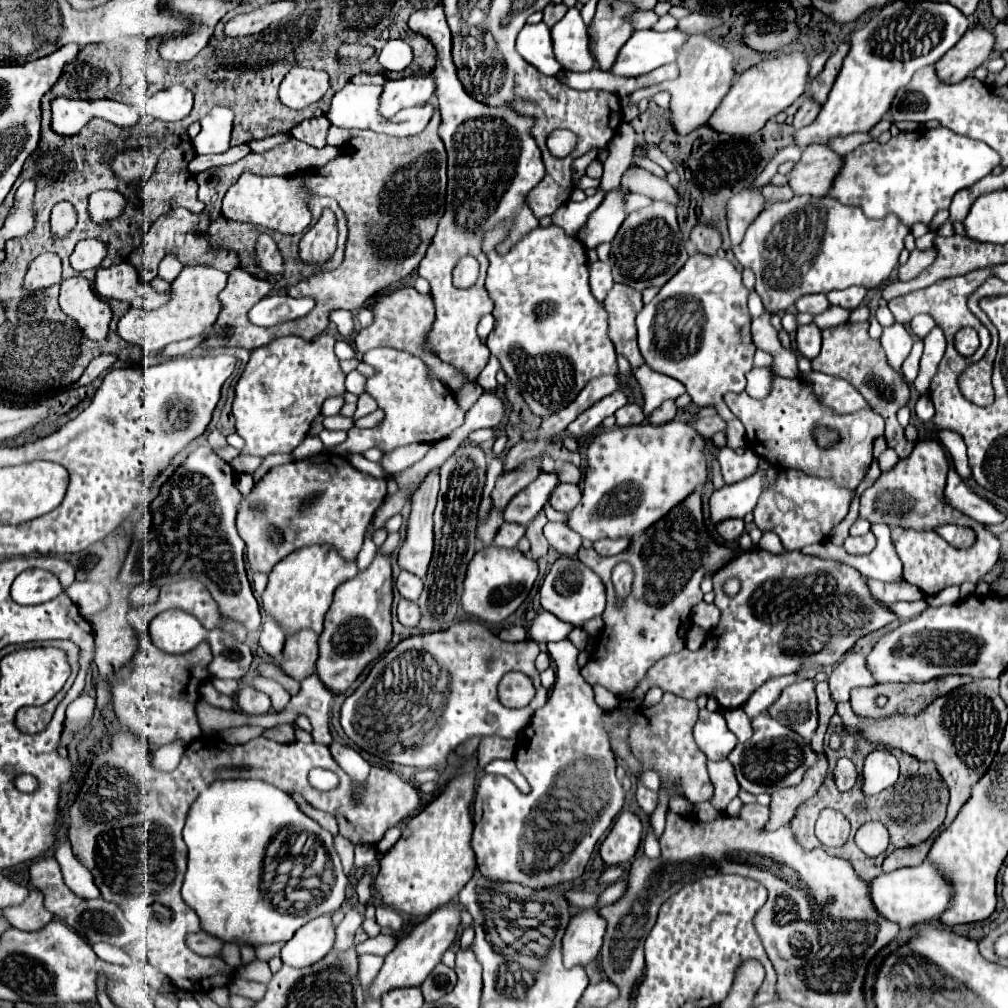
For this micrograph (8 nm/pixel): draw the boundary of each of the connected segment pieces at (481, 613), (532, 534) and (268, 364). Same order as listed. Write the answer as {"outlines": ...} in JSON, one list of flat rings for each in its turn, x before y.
{"outlines":[[[496,545,484,547,476,551,472,561,468,563,464,591,460,599,462,609,484,623,500,623,524,603,536,577,538,577,538,563,528,555,520,553,518,549,502,549]],[[540,513,532,523,526,525,526,537,528,537,530,545,532,545,530,555,532,555,534,559,544,557,544,555,548,553,548,541,546,541,546,537,544,537,544,533,542,533,542,527,544,527,546,523,548,523,546,515]],[[328,333,316,335,310,341,288,335,252,351,232,403,236,433,246,441,242,447,244,455,268,457,274,453,292,453,304,441,314,417,320,415,324,399,346,391,346,375,334,355,334,343,336,339]]]}

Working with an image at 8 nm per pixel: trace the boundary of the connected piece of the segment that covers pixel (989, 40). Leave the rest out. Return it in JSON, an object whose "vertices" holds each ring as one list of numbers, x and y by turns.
{"vertices":[[976,25,966,31,966,35,952,47,940,63,936,63,936,73,944,83,956,83,966,79,976,67,988,61,990,53,994,51,996,37,990,29]]}

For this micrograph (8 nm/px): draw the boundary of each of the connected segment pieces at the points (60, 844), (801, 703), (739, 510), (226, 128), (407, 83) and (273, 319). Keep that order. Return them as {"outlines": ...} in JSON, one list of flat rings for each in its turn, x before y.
{"outlines":[[[60,837,60,839,56,841,56,845,54,845,54,857,56,857,56,861,58,861,60,867,62,867,64,883,66,883,78,897,86,897,86,899,100,897,100,891,98,891,98,887,94,885,90,871,88,871,80,861,76,861,76,857,72,855,72,849,70,849,70,841,68,841,66,837]],[[802,679,786,687,780,699,768,709,782,723,788,723,804,739,812,739,818,727,818,699,812,679]],[[758,469,746,479,732,485,724,485,722,489,714,491,710,497,712,521,718,523,720,519,726,517,744,517,746,513,750,513,760,499,762,487,764,487,764,473,762,469]],[[226,105,212,107,202,119,202,131,194,137,196,153,224,153,230,143,234,111]],[[432,73,408,75,398,81,386,81,384,95,380,101,380,113,384,117,392,117,396,111,404,107,424,105,432,101,436,95,436,83]],[[278,293,278,295,268,295,268,297,260,299,256,303,256,307,252,307,248,311,248,319,250,319,250,323,260,325,260,327,272,327,272,325,278,325,284,321,304,317,314,307,316,307,316,299,312,299,312,297,294,299,286,293]]]}

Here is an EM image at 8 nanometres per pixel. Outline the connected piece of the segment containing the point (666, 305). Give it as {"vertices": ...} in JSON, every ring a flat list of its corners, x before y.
{"vertices":[[694,253,636,317,638,345,646,365,684,383,696,407,716,407,727,421,727,447,734,450,747,445,745,428,722,397,728,391,744,391,746,373,752,369,756,347,750,337,748,295,742,275,730,261]]}

